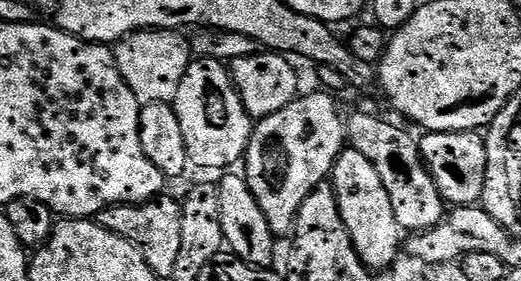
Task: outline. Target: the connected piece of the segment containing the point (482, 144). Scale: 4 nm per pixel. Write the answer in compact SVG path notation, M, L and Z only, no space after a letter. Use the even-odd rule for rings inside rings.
M478 131L427 132L418 137L419 152L440 196L451 206L475 206L482 201L487 177L487 142Z

